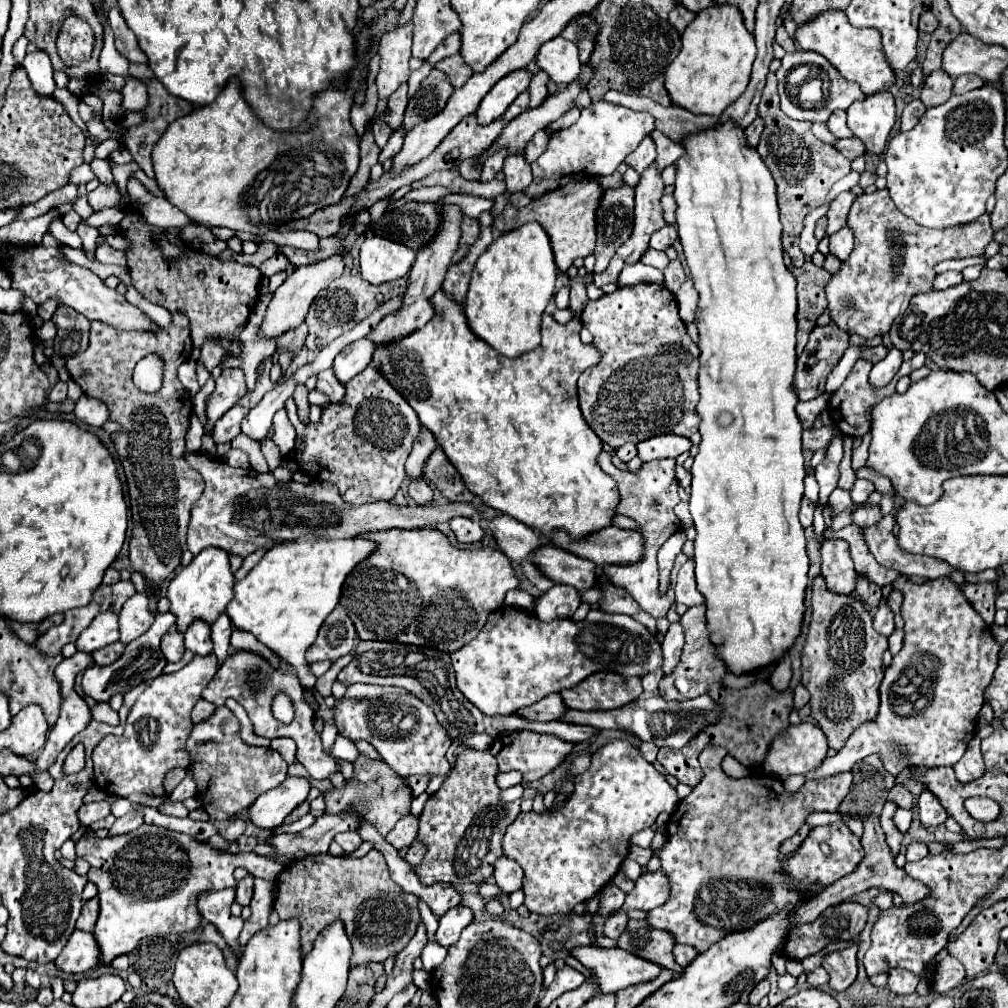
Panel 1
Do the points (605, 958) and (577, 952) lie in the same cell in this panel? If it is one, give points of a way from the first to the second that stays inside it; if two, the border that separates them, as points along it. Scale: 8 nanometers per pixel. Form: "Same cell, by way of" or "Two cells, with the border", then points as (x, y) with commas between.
Same cell, by way of (591, 958)

